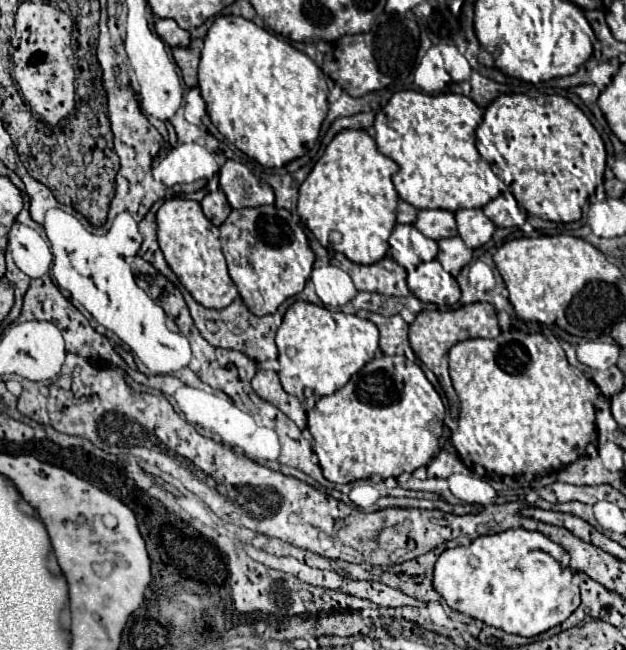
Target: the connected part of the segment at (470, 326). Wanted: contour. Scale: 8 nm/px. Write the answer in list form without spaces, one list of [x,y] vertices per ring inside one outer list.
[[[475,302],[475,304],[467,304],[461,306],[457,310],[447,310],[447,312],[439,312],[439,310],[423,310],[417,314],[415,322],[409,326],[409,342],[411,348],[415,352],[415,356],[429,368],[433,370],[433,374],[439,378],[443,392],[447,396],[447,406],[453,418],[459,416],[459,398],[455,394],[455,388],[451,384],[449,378],[449,366],[447,366],[447,354],[451,350],[451,346],[455,346],[457,342],[469,340],[469,338],[497,338],[499,336],[499,324],[497,312],[494,306],[488,302]]]

